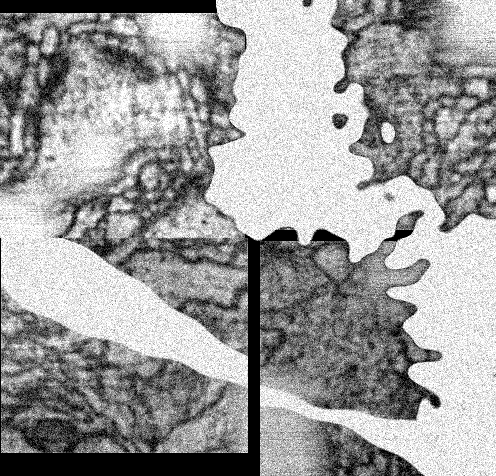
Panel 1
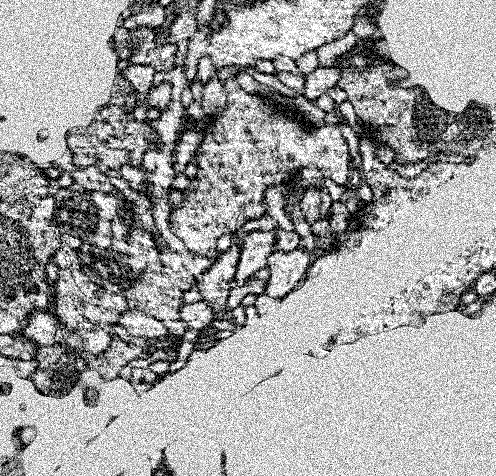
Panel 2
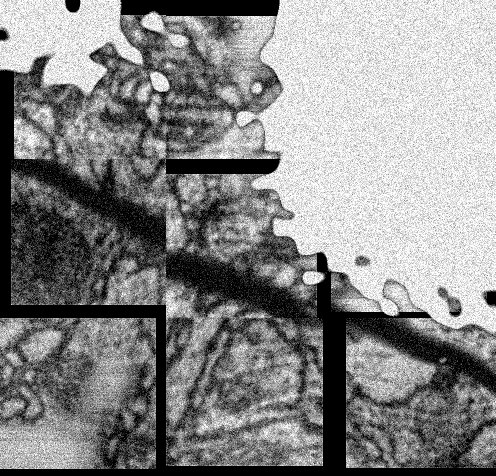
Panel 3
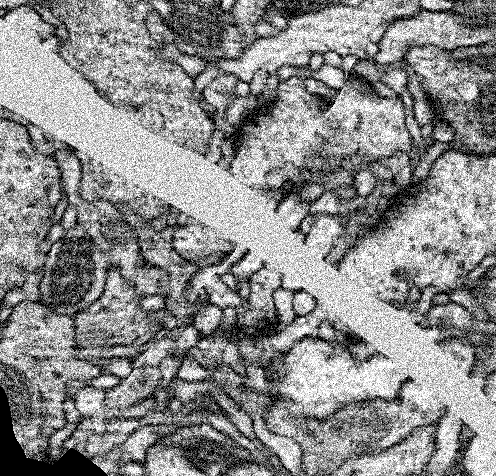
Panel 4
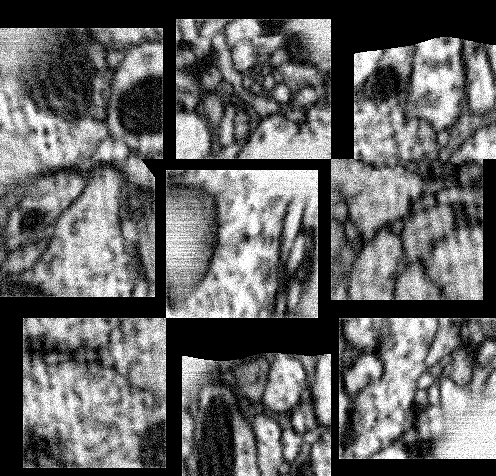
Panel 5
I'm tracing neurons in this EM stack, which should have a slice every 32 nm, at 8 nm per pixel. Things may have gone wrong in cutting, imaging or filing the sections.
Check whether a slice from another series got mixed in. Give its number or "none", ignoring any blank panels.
5

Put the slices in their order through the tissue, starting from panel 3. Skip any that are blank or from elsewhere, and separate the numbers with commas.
3, 4, 1, 2

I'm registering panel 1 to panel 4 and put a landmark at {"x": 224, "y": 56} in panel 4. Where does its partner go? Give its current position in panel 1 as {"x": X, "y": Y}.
{"x": 13, "y": 18}

